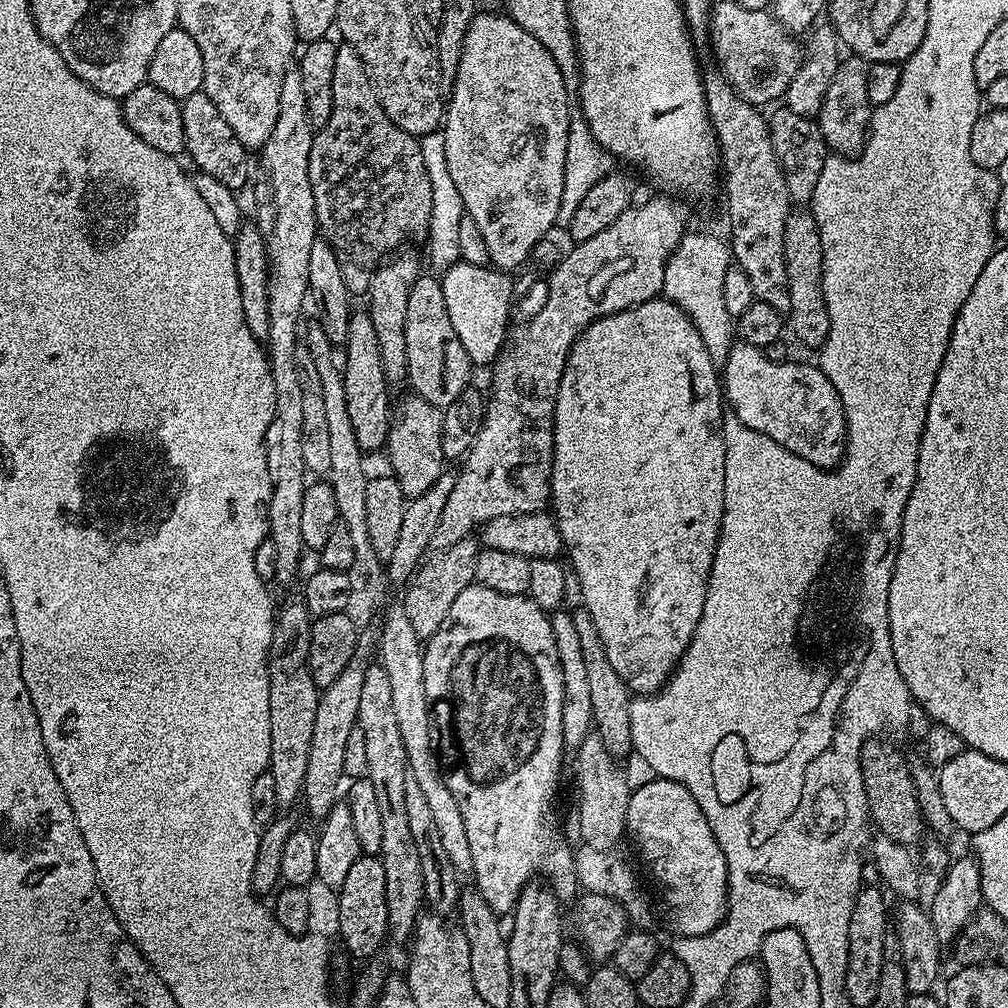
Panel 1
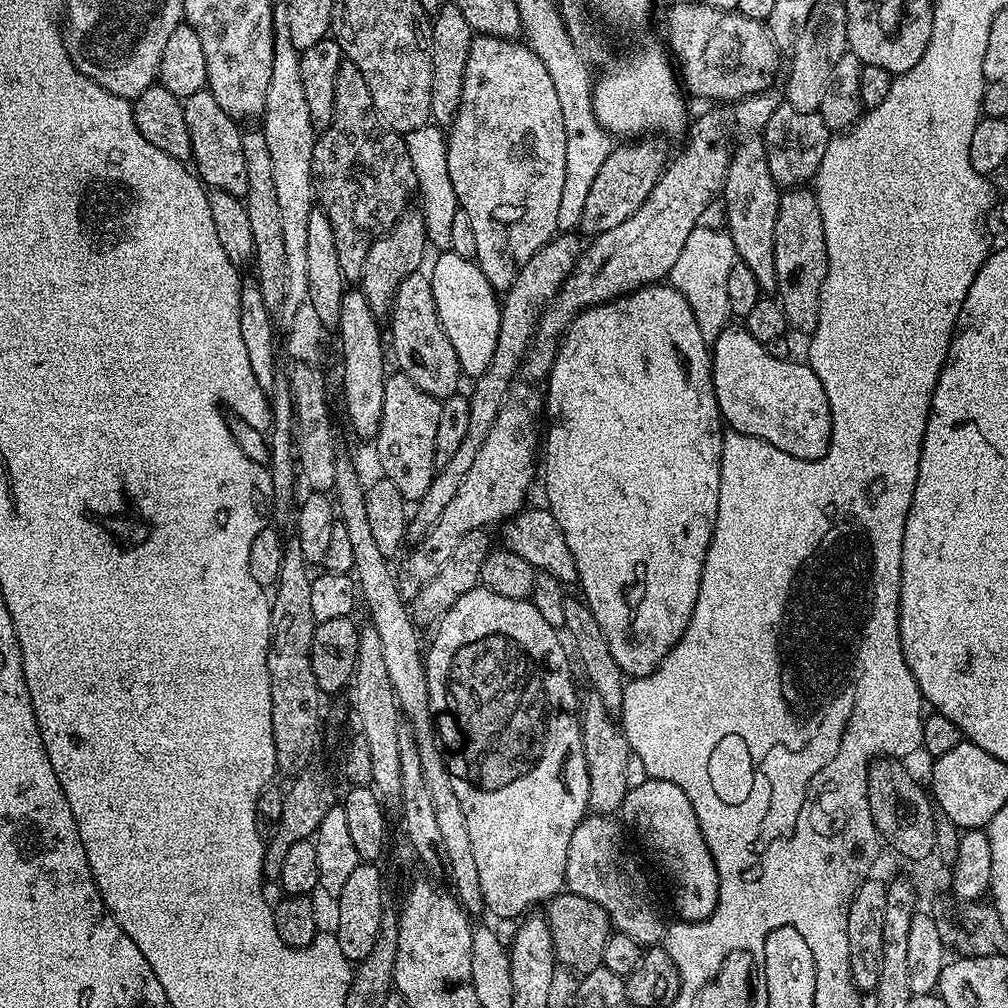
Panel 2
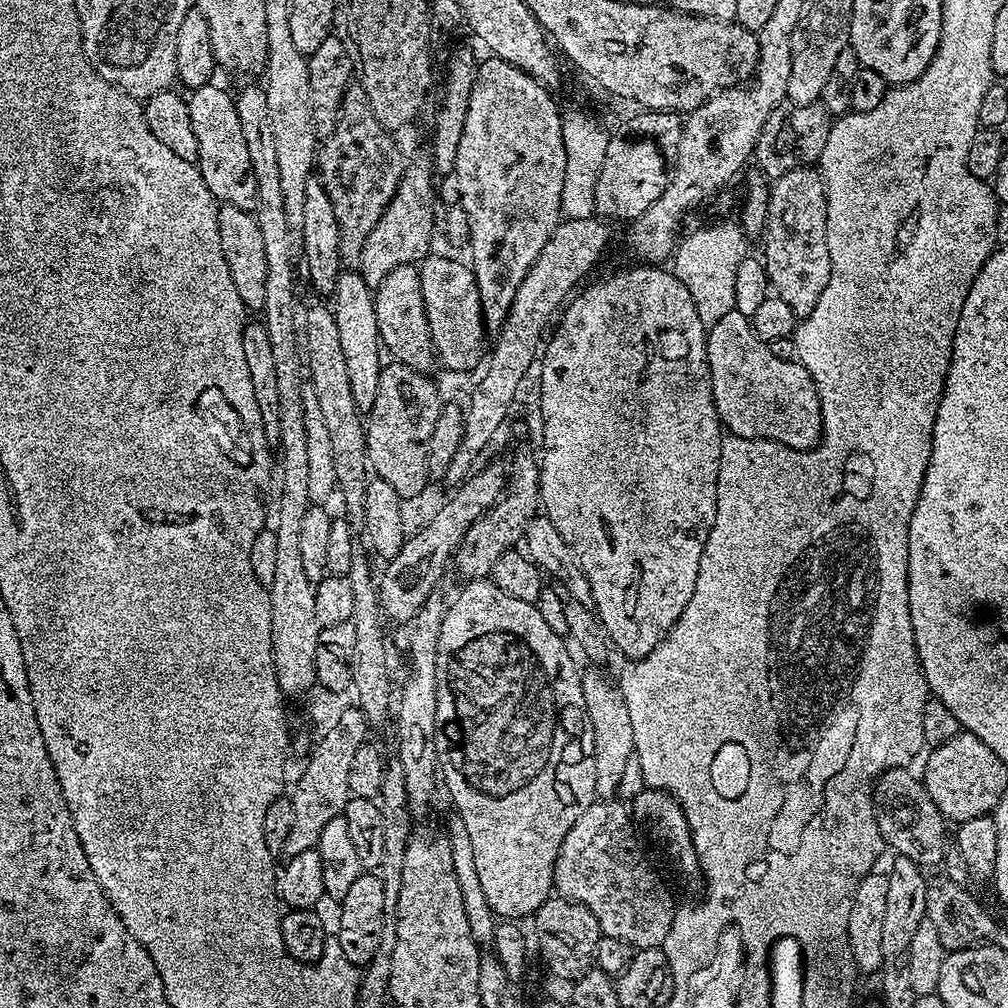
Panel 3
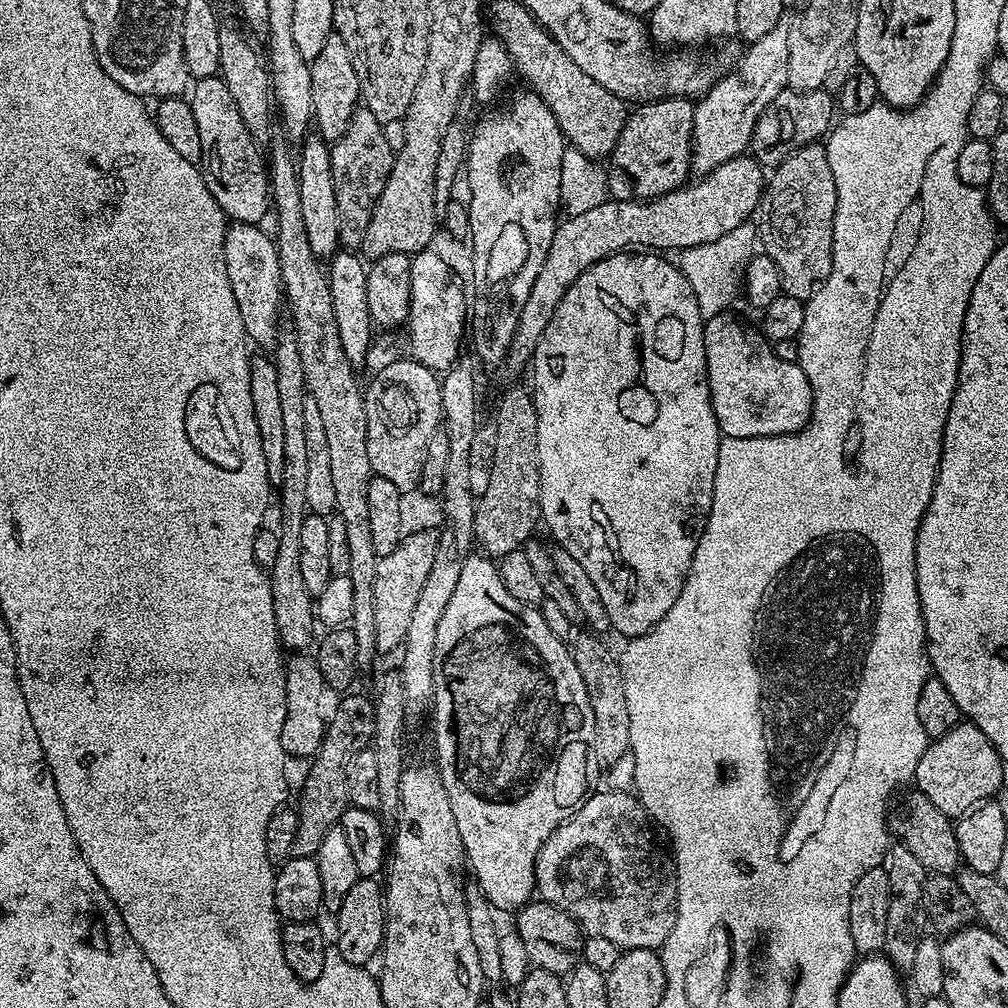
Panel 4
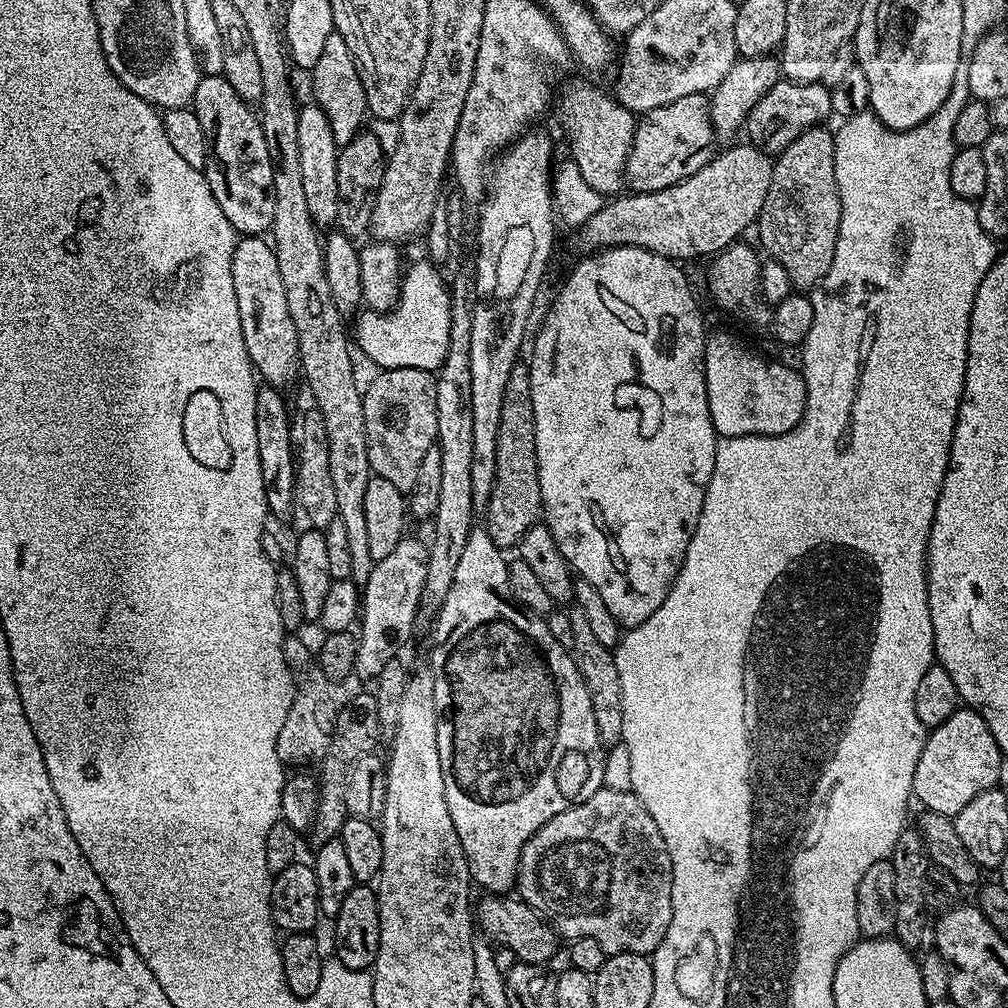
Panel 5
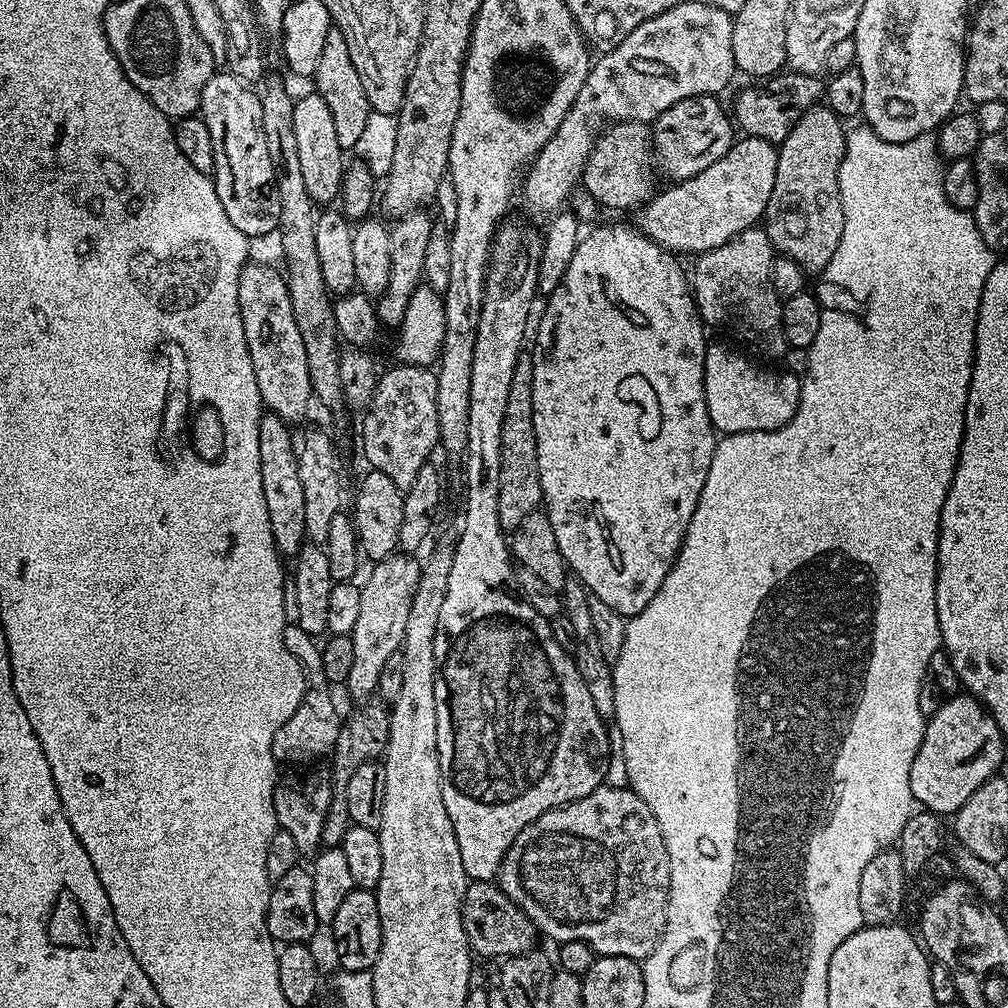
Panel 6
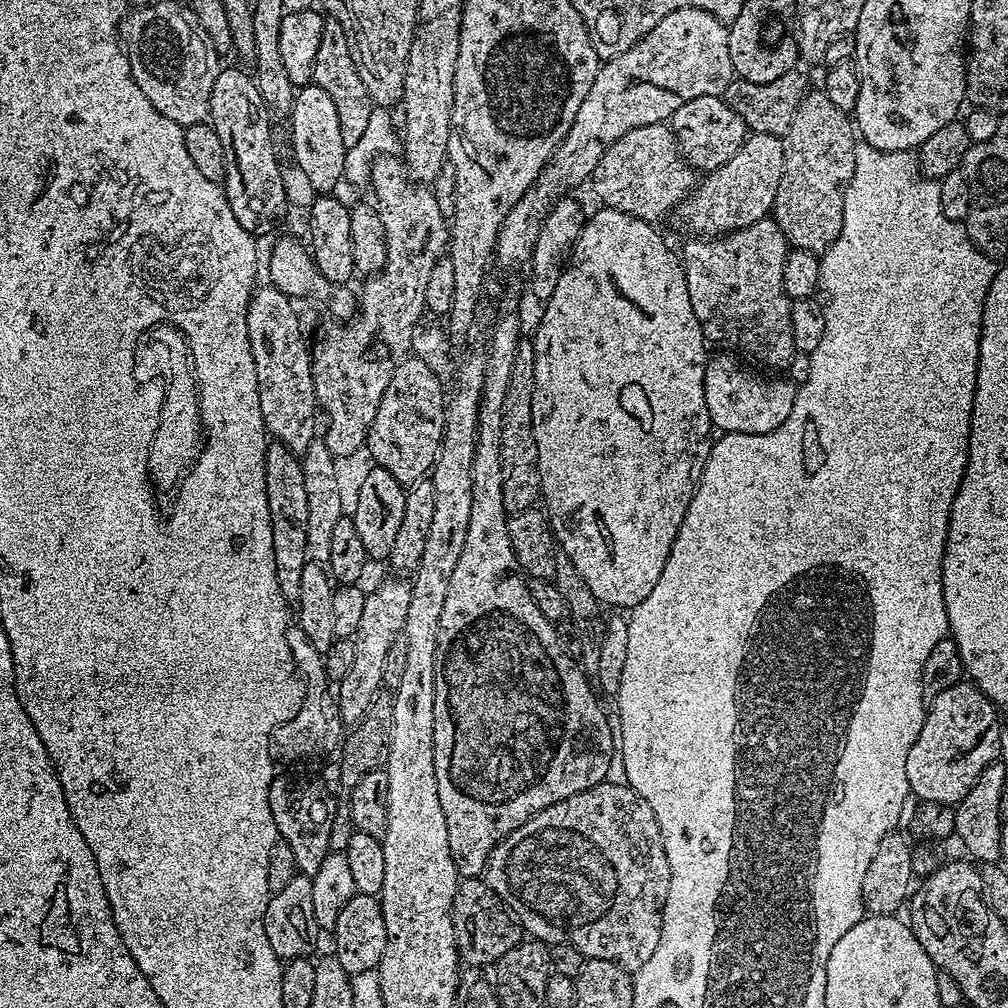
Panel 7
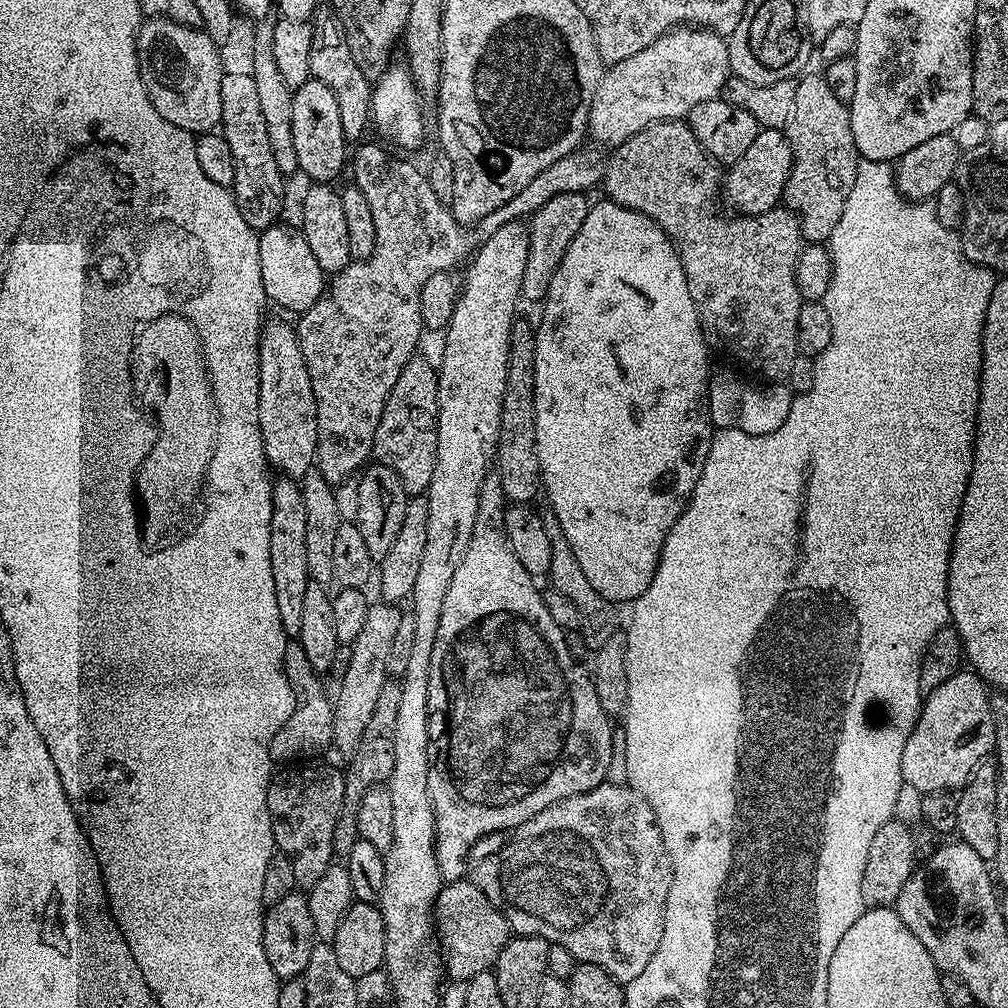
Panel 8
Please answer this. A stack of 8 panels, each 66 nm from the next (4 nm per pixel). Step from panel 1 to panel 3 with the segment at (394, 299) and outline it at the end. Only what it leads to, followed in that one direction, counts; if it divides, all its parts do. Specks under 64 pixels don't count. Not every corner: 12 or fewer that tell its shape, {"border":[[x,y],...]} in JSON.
{"border":[[427,159],[405,163],[366,234],[358,270],[373,286],[429,255],[437,223]]}

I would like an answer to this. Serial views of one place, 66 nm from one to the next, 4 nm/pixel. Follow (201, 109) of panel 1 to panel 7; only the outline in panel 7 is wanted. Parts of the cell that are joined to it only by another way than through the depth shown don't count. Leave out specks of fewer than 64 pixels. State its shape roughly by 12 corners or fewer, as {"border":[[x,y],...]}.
{"border":[[221,67],[208,114],[222,187],[263,238],[288,208],[274,120],[255,79]]}

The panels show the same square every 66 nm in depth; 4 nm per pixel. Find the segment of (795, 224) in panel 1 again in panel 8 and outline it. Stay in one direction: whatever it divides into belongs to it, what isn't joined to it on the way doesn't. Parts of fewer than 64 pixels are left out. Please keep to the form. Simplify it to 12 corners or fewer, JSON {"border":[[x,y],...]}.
{"border":[[796,80],[783,203],[805,241],[840,224],[861,162],[849,105]]}

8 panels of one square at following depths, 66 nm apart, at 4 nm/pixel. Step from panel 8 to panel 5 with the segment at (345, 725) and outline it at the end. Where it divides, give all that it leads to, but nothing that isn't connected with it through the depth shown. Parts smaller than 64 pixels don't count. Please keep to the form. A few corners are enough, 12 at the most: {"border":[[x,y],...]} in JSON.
{"border":[[405,538],[362,586],[357,677],[401,655],[429,545]]}

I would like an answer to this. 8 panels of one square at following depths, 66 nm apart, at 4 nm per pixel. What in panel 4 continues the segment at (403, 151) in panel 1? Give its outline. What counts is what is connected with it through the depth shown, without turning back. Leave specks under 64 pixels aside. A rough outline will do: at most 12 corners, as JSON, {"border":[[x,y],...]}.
{"border":[[357,107],[331,145],[345,249],[359,249],[390,178],[384,126]]}

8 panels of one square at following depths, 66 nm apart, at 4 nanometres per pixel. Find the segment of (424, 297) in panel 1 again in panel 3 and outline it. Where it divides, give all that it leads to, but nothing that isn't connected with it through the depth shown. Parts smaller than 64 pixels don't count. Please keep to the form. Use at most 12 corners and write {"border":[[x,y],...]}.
{"border":[[416,264],[375,285],[381,345],[425,374],[437,367]]}

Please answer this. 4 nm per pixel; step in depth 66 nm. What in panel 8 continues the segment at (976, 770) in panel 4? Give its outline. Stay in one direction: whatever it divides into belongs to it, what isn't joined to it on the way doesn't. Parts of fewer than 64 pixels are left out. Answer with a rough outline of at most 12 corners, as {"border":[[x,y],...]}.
{"border":[[984,679],[927,693],[902,778],[916,794],[964,787],[996,746]]}

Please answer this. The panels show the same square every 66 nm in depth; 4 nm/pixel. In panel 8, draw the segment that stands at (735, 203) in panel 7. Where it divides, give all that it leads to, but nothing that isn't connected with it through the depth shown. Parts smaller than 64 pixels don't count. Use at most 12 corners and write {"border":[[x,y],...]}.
{"border":[[765,128],[727,169],[722,196],[757,216],[781,203],[792,147]]}

